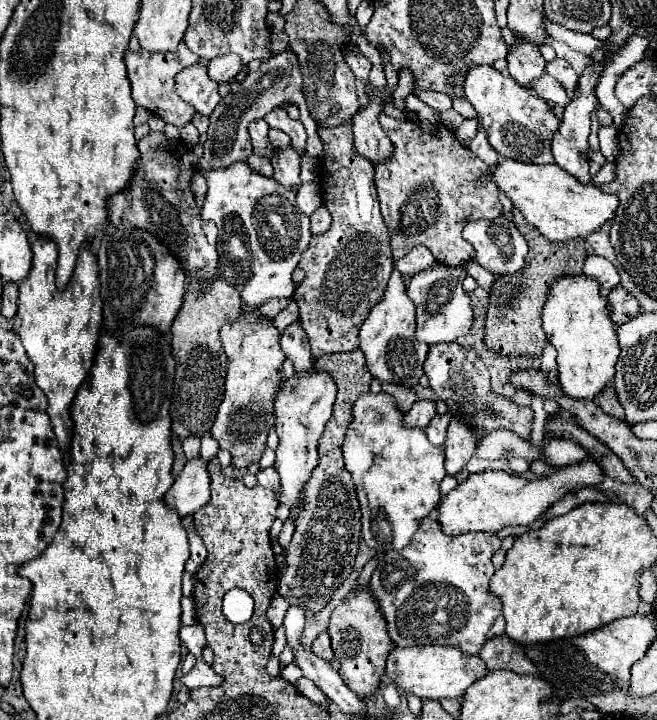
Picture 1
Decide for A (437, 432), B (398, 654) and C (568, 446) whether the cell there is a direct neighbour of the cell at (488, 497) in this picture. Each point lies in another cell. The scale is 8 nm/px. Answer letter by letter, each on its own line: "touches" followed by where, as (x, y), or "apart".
A: apart
B: apart
C: touches (569, 463)

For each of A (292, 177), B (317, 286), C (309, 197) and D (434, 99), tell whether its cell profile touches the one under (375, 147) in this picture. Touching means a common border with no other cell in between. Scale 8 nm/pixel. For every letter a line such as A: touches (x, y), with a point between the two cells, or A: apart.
A: apart
B: touches (354, 148)
C: apart
D: apart

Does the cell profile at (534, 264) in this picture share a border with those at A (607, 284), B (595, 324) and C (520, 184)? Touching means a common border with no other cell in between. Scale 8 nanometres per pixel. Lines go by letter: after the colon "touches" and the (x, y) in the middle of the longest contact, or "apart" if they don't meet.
A: touches (583, 263)
B: touches (552, 284)
C: touches (542, 233)

